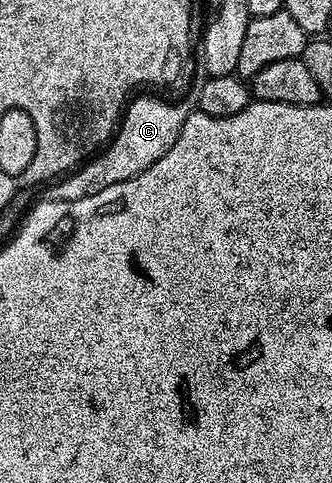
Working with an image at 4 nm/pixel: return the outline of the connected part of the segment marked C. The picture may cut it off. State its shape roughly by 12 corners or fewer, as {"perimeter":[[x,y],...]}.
{"perimeter":[[200,63],[176,104],[140,94],[114,136],[51,183],[50,201],[79,201],[142,173],[171,149],[198,105]]}

